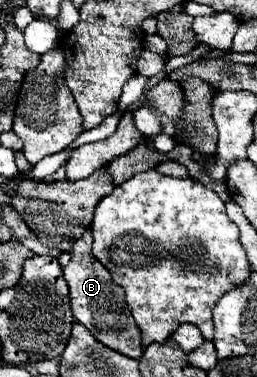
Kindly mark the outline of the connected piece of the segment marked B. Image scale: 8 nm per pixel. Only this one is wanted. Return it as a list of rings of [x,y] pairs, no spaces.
[[[86,230],[86,234],[76,240],[74,248],[72,248],[72,260],[70,264],[64,268],[64,278],[70,286],[70,306],[74,312],[74,318],[86,326],[86,330],[102,344],[106,344],[108,348],[128,356],[128,358],[140,358],[142,356],[142,342],[140,342],[140,332],[138,326],[134,324],[134,318],[130,316],[130,310],[126,308],[124,300],[122,300],[122,290],[114,284],[110,272],[106,272],[106,268],[102,268],[102,264],[98,264],[98,260],[94,260],[92,256],[92,232]]]

